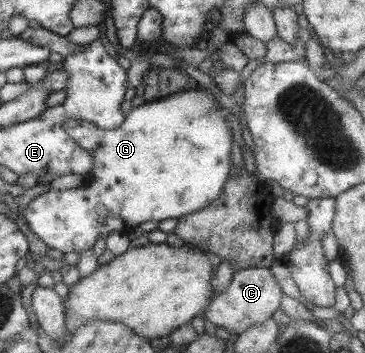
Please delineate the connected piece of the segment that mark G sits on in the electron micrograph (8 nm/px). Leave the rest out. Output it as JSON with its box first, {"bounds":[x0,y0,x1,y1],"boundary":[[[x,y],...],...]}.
{"bounds":[23,87,231,252],"boundary":[[[203,87],[174,92],[157,101],[144,102],[133,107],[128,119],[113,130],[97,128],[88,120],[70,118],[64,123],[65,132],[82,149],[90,152],[93,165],[90,178],[80,187],[71,190],[49,189],[27,204],[23,212],[29,230],[41,239],[48,249],[67,252],[81,252],[93,247],[95,241],[114,231],[128,234],[141,222],[159,222],[165,218],[179,219],[191,215],[207,204],[217,201],[227,181],[231,168],[231,130],[225,122],[225,114],[211,93]]]}

